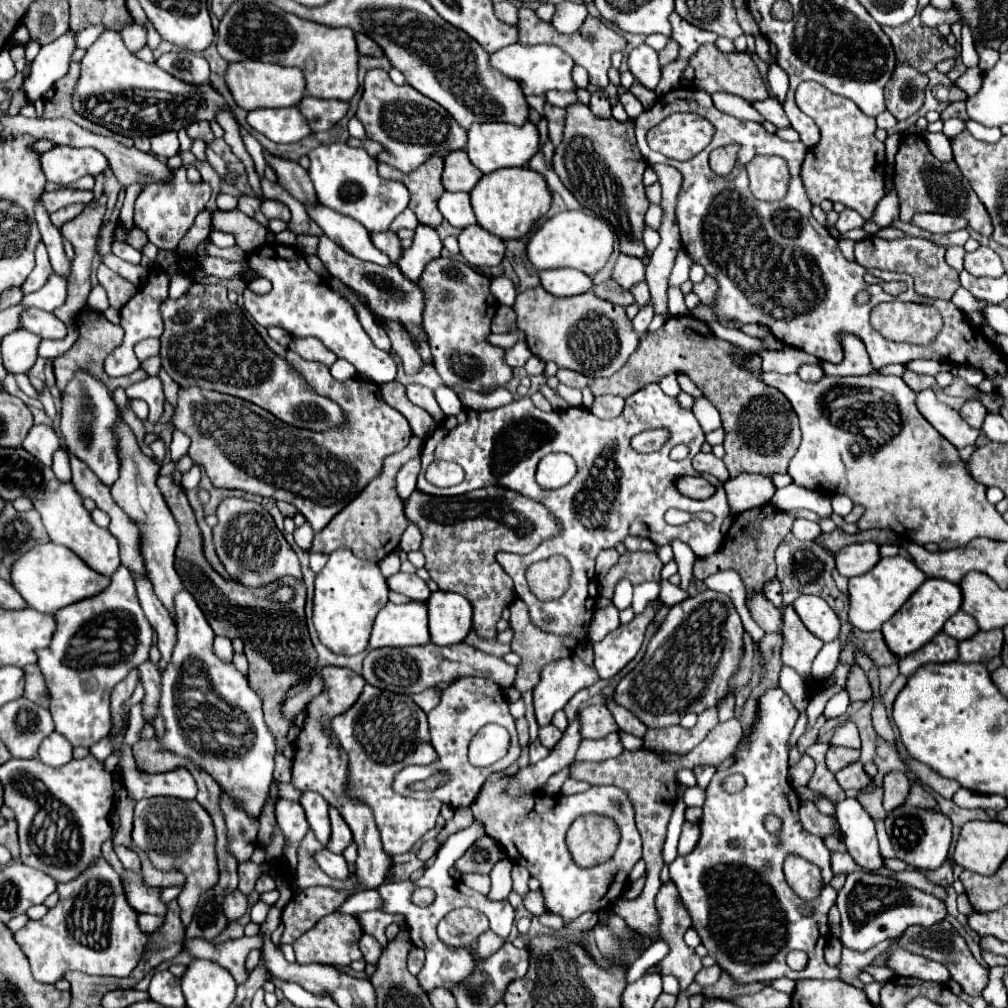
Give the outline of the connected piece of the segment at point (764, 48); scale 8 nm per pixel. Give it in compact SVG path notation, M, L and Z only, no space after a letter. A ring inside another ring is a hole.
M762 34L756 36L756 56L758 56L760 60L764 60L766 64L772 64L772 62L774 62L774 60L770 58L770 46L768 46L766 38L762 38Z

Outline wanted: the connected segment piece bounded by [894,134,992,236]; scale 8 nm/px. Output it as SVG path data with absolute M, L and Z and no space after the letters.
M904 136L900 150L896 154L896 170L894 170L894 182L900 196L900 220L910 222L910 218L918 212L938 212L938 214L956 214L964 216L968 220L968 226L972 226L982 236L990 236L990 218L986 214L986 208L962 176L956 162L938 162L932 152L928 150L926 142L916 136Z

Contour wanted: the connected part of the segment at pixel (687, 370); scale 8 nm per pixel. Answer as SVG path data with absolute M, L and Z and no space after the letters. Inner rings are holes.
M672 316L658 332L642 336L638 350L630 356L626 366L612 378L596 378L590 388L594 396L616 394L628 398L634 394L634 390L660 382L660 378L670 372L688 374L702 394L718 408L726 434L724 462L730 476L738 476L742 472L772 476L788 470L788 462L800 446L798 416L794 414L788 398L782 392L762 384L754 372L748 372L746 366L734 366L730 360L730 342L684 328L682 316Z

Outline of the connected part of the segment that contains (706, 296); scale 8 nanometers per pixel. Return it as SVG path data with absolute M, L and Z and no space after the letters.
M706 276L700 284L694 284L694 294L704 302L705 305L711 305L718 292L718 284L714 282L714 278Z

